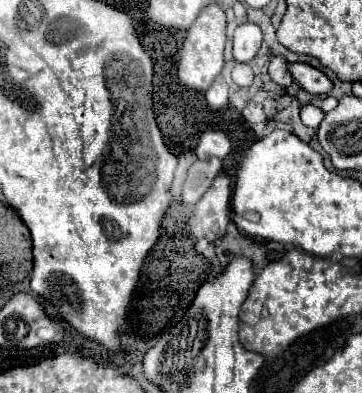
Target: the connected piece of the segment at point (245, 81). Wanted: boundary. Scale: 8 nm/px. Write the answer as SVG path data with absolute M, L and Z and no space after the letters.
M236 63L234 65L234 69L232 69L232 81L238 87L252 85L252 79L254 79L254 73L252 73L252 67L248 63Z

